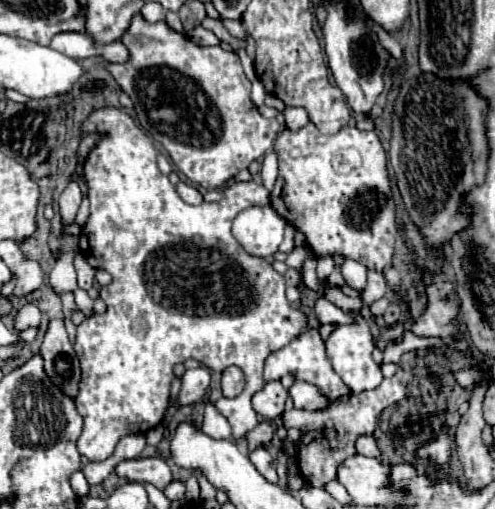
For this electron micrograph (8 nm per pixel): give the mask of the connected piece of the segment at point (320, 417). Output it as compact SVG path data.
M399 369L391 379L383 379L383 383L381 383L377 389L367 391L367 393L361 393L361 397L349 399L349 401L343 403L343 405L331 405L331 409L315 411L315 413L303 413L303 411L291 411L291 413L287 413L287 411L285 411L285 413L283 413L283 425L285 425L287 429L299 427L299 429L305 429L305 431L307 431L305 437L299 441L299 455L297 455L299 471L301 471L305 483L311 483L311 485L315 485L315 487L321 487L321 485L325 485L327 481L335 479L335 477L337 477L337 467L341 465L341 461L347 459L349 455L355 455L355 453L357 453L357 451L355 451L355 439L357 439L359 435L363 435L363 433L371 435L371 433L375 431L375 427L377 427L377 415L379 415L385 407L389 407L389 405L393 405L393 403L405 399L405 395L407 395L407 377L405 377L405 371Z

